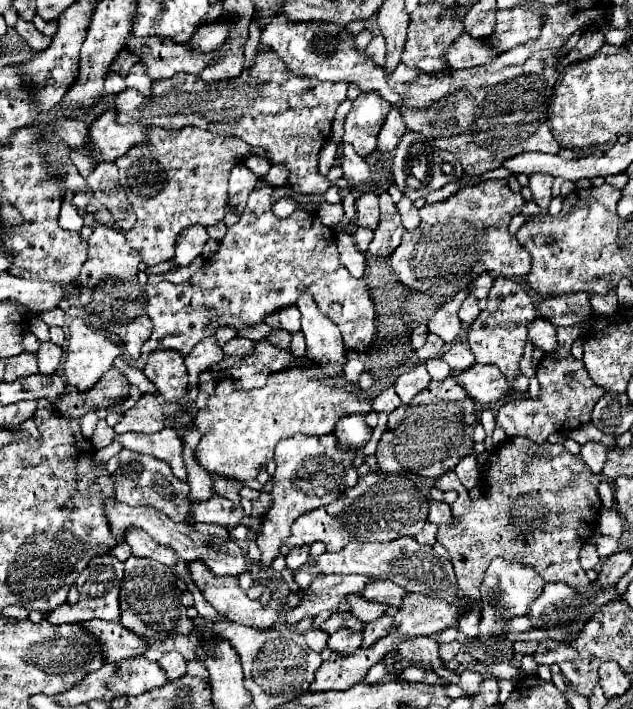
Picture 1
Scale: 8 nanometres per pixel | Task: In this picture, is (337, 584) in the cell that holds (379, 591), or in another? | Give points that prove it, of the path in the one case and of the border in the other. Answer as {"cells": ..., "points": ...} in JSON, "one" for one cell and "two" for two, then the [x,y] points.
{"cells":"two","points":[[361,595],[362,592],[365,590],[365,587],[369,583],[377,581],[377,579]]}

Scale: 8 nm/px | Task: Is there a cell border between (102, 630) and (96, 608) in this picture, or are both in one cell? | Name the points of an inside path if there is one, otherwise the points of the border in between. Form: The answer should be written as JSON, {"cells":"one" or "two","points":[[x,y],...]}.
{"cells":"two","points":[[80,623],[93,619],[105,620],[109,623],[120,621]]}

